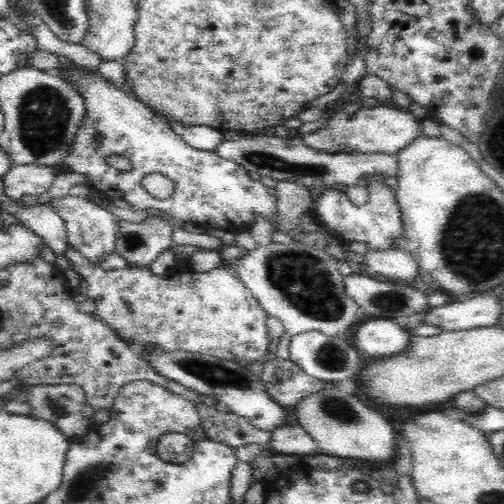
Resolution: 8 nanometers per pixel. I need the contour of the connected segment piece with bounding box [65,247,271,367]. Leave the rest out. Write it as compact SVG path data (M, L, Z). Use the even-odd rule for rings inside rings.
M72 249L65 250L69 264L72 265L88 286L88 298L95 302L95 314L104 321L117 336L122 338L137 352L149 351L150 347L160 347L166 351L188 351L202 353L217 359L237 362L247 367L254 360L268 356L270 334L266 327L269 314L260 306L257 298L244 282L238 278L233 268L218 266L206 272L196 272L188 260L176 261L175 265L163 275L155 275L149 266L126 266L106 271L94 265L82 253Z

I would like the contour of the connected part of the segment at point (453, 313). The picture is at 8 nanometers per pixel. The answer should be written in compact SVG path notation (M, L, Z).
M486 293L469 300L430 307L424 322L439 326L444 331L472 330L495 326L500 322L501 314L501 300Z

